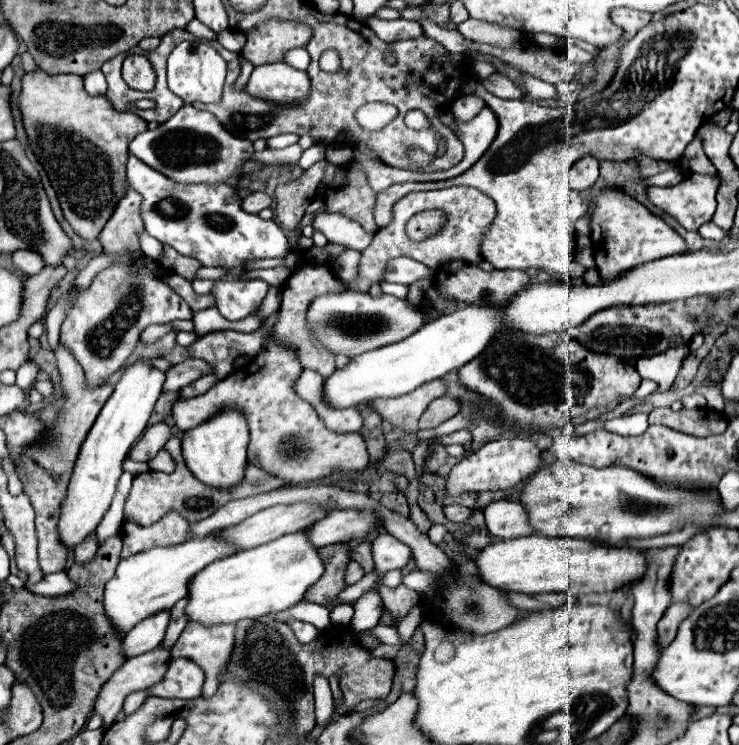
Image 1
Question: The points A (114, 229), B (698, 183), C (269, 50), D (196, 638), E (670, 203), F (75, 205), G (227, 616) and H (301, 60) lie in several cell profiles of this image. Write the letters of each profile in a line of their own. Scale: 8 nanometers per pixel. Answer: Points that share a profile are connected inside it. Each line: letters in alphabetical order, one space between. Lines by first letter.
A
B E
C
D
F
G
H

